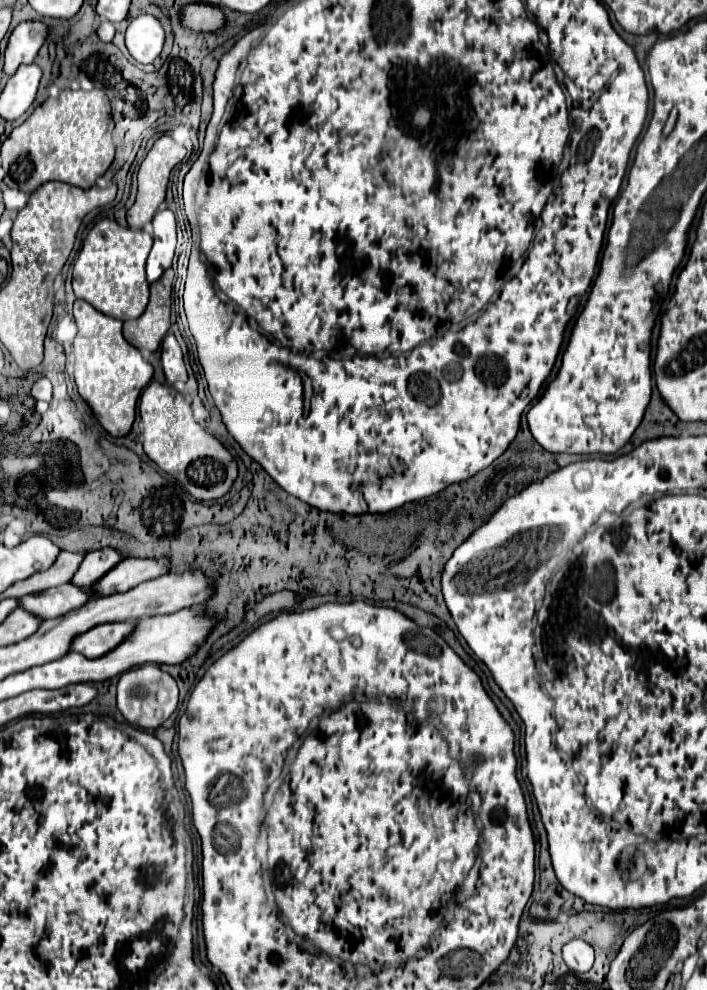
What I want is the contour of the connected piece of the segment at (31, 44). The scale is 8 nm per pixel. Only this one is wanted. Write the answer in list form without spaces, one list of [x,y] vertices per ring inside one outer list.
[[[22,22],[18,24],[8,40],[4,54],[4,74],[14,74],[20,64],[34,62],[40,46],[46,38],[46,26],[40,22]]]

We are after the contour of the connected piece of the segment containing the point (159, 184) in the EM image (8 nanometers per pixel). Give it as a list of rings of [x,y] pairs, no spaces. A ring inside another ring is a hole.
[[[160,136],[154,142],[152,150],[148,152],[148,156],[144,158],[144,162],[140,164],[140,170],[138,170],[138,196],[136,196],[134,206],[126,214],[126,220],[128,220],[130,228],[144,228],[144,224],[148,224],[154,218],[158,206],[166,198],[166,188],[168,188],[170,172],[172,172],[172,168],[178,162],[184,160],[184,156],[186,156],[186,148],[180,146],[180,144],[176,144],[170,136]]]

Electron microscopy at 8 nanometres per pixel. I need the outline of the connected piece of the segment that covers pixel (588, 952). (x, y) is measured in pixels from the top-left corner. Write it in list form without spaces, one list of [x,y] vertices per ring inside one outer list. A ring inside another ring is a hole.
[[[570,940],[562,948],[562,956],[566,966],[576,972],[588,972],[594,964],[594,948],[584,940]]]

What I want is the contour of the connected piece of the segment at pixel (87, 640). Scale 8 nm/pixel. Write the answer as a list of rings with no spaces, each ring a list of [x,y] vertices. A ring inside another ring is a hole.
[[[108,622],[108,624],[98,624],[92,630],[74,636],[70,642],[72,652],[80,652],[88,658],[100,658],[112,648],[116,648],[132,630],[136,624],[130,622]]]

